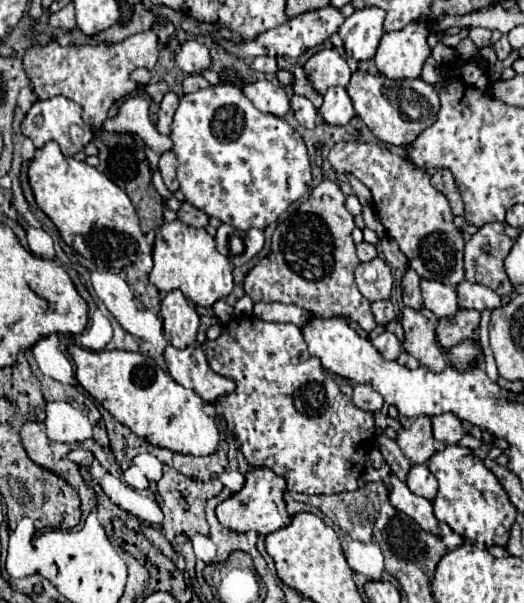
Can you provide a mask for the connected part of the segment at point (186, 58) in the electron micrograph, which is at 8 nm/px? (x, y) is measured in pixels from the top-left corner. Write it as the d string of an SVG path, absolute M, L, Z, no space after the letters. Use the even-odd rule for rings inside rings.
M191 39L183 43L183 49L177 53L177 65L185 71L185 73L203 73L207 69L211 69L211 53L207 49L207 45Z

